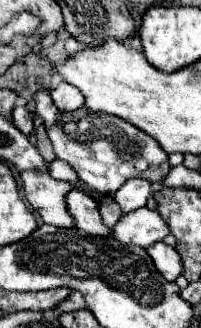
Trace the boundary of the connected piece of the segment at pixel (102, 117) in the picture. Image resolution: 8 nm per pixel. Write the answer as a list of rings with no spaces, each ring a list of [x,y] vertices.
[[[40,89],[34,95],[34,101],[38,117],[44,119],[56,157],[70,163],[78,177],[98,193],[112,195],[124,181],[132,177],[142,177],[154,183],[166,177],[170,171],[168,155],[162,151],[162,147],[132,123],[102,111],[90,111],[86,107],[76,111],[60,111],[52,103],[48,89]]]

